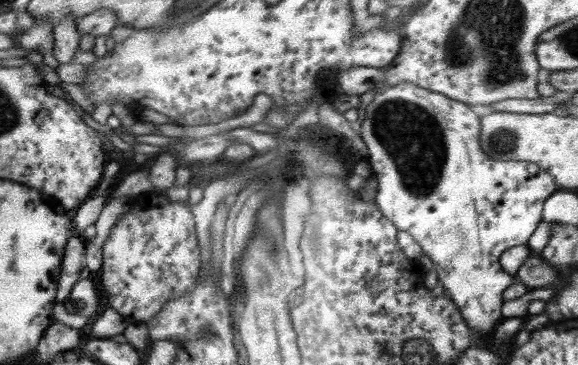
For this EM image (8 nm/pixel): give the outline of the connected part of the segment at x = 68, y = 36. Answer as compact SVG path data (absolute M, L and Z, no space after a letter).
M68 16L61 20L59 24L54 25L53 36L55 41L53 52L60 64L71 63L78 51L82 35L78 33L76 22L77 20L74 20L72 16Z

